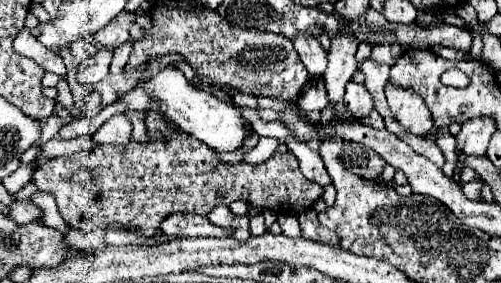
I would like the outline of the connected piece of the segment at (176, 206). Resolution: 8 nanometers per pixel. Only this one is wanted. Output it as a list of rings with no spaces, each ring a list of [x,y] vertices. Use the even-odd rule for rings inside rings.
[[[148,112],[146,114],[146,126],[148,126],[148,136],[152,138],[150,144],[138,144],[138,142],[130,142],[128,146],[98,146],[94,152],[90,154],[72,154],[72,156],[60,156],[60,158],[52,158],[50,162],[38,166],[38,170],[34,172],[34,184],[40,188],[40,192],[50,192],[56,196],[56,204],[58,204],[58,212],[62,214],[64,222],[68,224],[68,228],[76,228],[82,232],[90,232],[96,226],[102,228],[110,228],[110,224],[118,224],[118,226],[130,226],[134,230],[138,230],[140,234],[144,234],[146,238],[152,238],[158,232],[160,222],[174,212],[210,212],[212,208],[224,204],[228,206],[234,200],[244,200],[256,208],[262,210],[274,210],[274,212],[282,212],[282,214],[302,214],[308,212],[312,208],[312,204],[322,196],[322,188],[314,182],[308,182],[300,168],[298,162],[292,154],[274,154],[270,160],[266,160],[264,164],[258,166],[250,166],[250,164],[222,164],[216,158],[216,150],[208,148],[206,144],[194,140],[190,134],[184,134],[172,126],[166,126],[158,114]],[[168,136],[170,142],[164,142],[162,138]],[[78,168],[92,168],[98,178],[94,182],[92,188],[82,186],[82,184],[74,184],[70,180],[70,174],[76,172]]]

